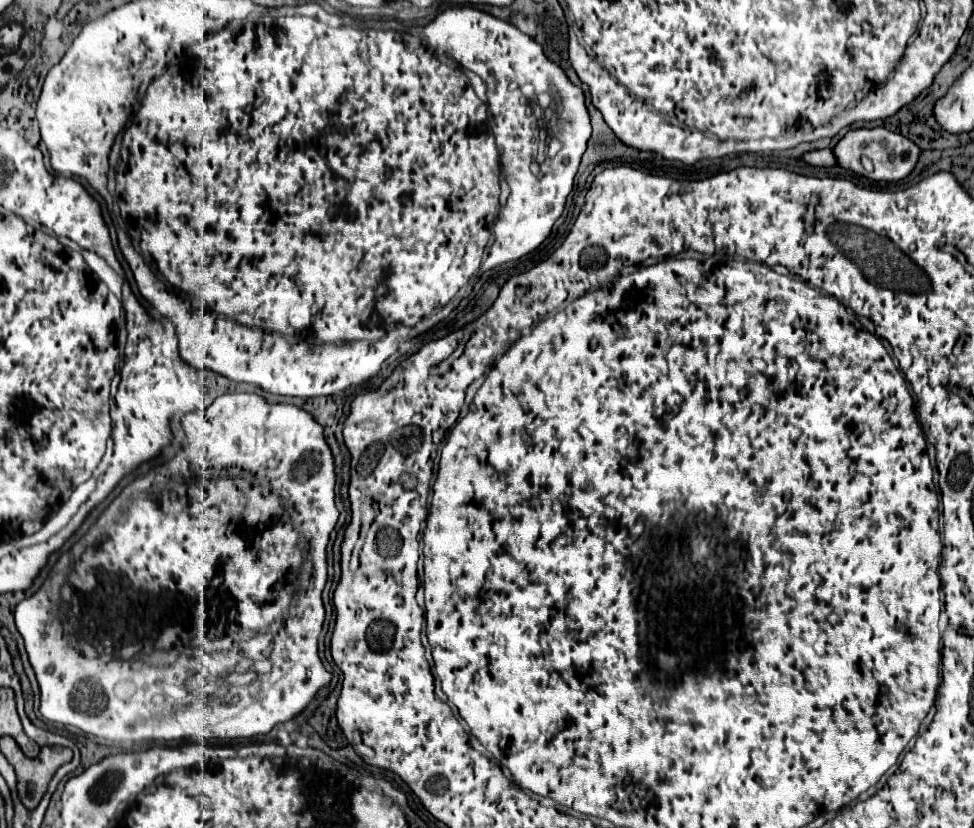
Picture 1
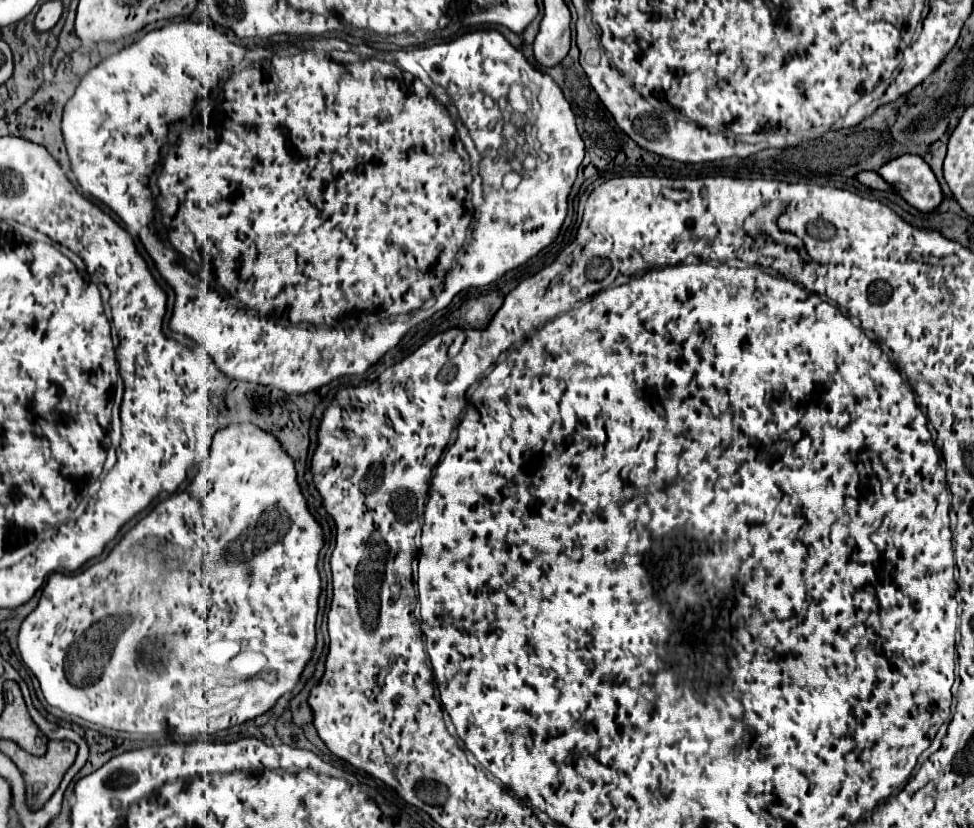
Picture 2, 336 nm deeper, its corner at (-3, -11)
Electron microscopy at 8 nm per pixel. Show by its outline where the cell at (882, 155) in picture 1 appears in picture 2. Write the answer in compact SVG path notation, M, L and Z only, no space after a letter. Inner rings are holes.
M900 155L898 159L884 163L878 169L878 175L918 211L936 209L944 197L930 165L920 155Z

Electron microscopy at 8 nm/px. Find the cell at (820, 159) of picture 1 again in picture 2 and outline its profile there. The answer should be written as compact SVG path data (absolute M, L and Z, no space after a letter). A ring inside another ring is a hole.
M860 171L860 173L856 175L856 179L858 179L862 185L870 187L870 189L892 191L892 189L890 189L890 185L888 185L888 183L884 183L884 181L880 179L880 175L878 175L878 173L874 173L874 171Z

